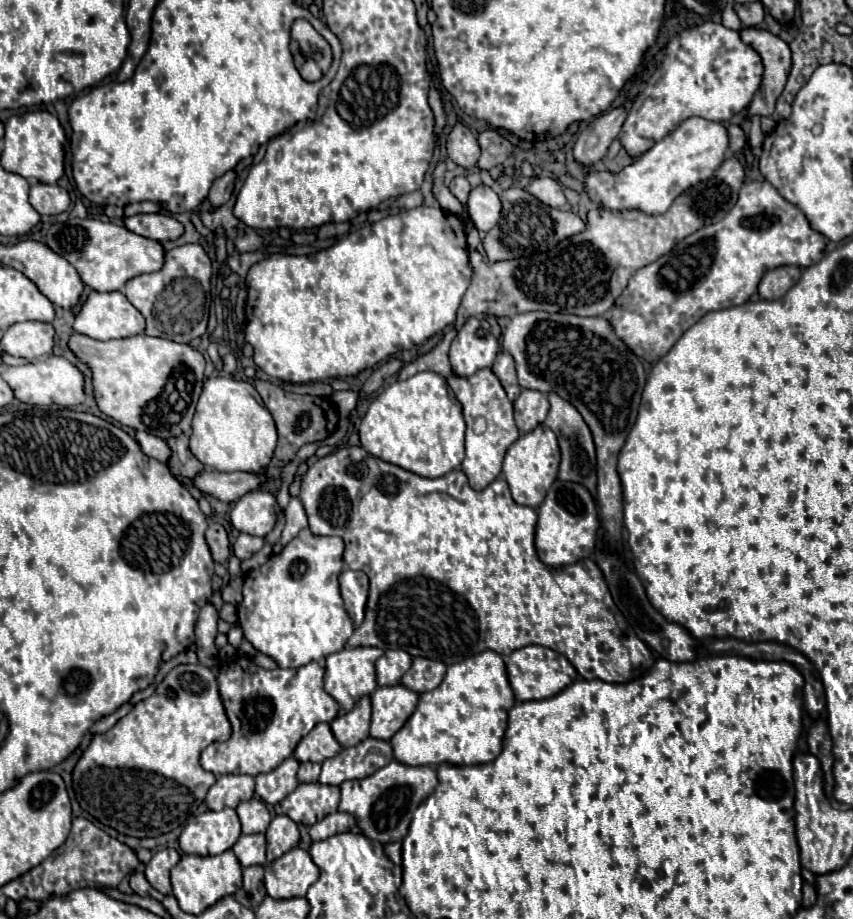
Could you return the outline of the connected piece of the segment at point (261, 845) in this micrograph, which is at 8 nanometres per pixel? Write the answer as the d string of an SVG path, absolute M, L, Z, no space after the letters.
M242 834L234 844L234 854L242 866L264 864L266 860L266 836L264 834Z

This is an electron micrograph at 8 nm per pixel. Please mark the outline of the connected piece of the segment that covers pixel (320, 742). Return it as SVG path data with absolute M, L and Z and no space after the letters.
M322 722L316 724L312 732L300 740L294 750L294 758L298 762L324 762L328 758L334 758L340 750L342 748L330 730L330 724Z

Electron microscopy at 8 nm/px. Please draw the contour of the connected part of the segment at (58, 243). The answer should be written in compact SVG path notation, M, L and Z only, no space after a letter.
M70 218L68 222L52 224L42 240L52 252L66 258L80 274L82 282L96 292L122 290L124 284L140 274L160 270L164 262L164 250L160 242L142 238L124 226L114 222L102 222L96 218Z

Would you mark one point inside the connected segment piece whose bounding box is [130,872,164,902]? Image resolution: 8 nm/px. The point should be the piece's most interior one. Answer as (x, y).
(138, 883)

